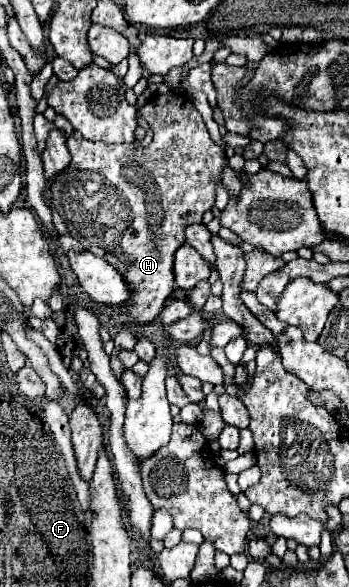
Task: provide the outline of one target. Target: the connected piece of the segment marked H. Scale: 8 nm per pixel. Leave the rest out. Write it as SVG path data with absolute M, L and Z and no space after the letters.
M173 92L153 96L143 108L143 118L153 128L153 142L147 148L139 148L135 144L105 144L105 142L89 142L81 138L81 134L73 132L67 142L71 152L71 164L65 172L61 172L51 182L53 206L61 214L67 224L69 234L79 240L79 244L93 252L95 256L107 260L127 282L131 296L125 302L125 308L131 316L129 328L123 328L115 334L115 350L109 356L113 374L121 380L125 366L119 360L121 350L133 350L137 344L135 326L145 326L157 318L165 300L175 290L173 276L173 254L179 246L185 244L185 228L191 224L201 224L203 214L215 204L215 188L221 182L223 168L227 166L225 150L215 144L205 128L205 122L191 98L177 96Z

